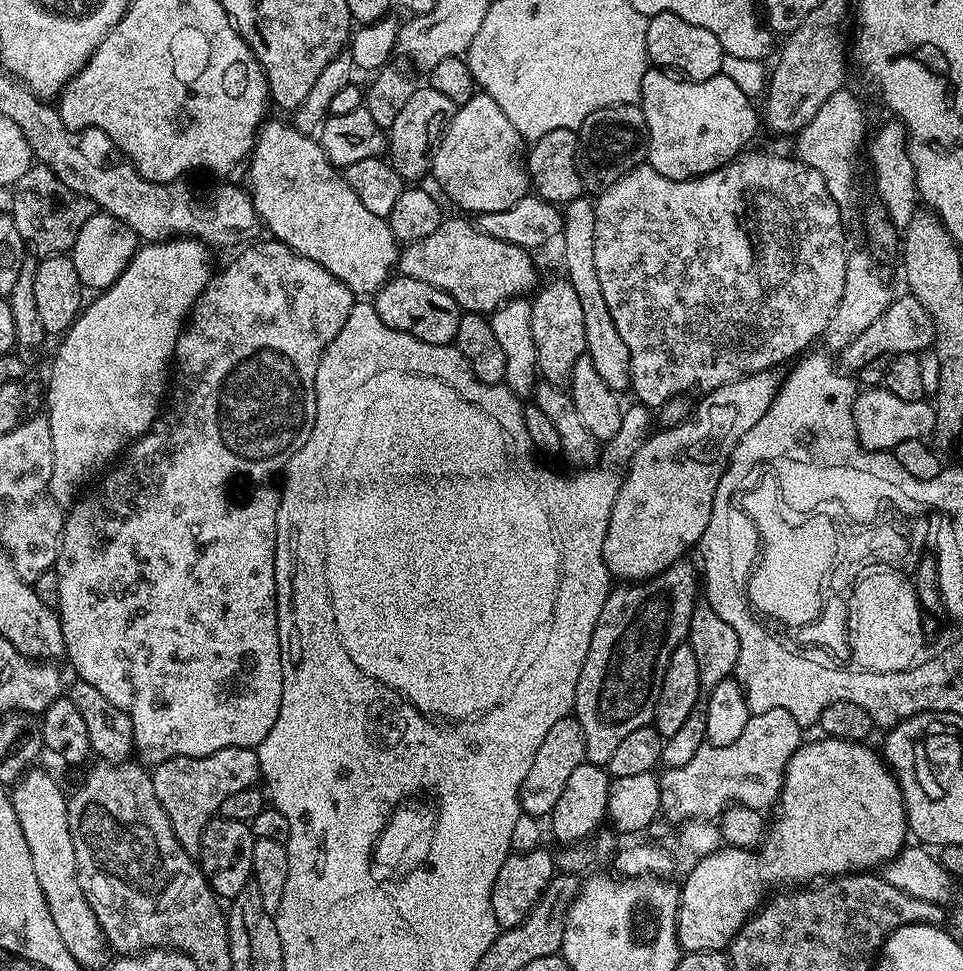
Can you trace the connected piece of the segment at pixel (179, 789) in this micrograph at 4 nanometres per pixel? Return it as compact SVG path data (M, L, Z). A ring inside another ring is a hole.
M223 748L205 756L175 756L155 765L151 769L151 774L154 794L158 794L158 802L162 802L162 810L166 810L166 818L170 818L174 838L178 838L181 846L194 858L200 855L202 830L206 830L209 819L219 813L222 802L226 802L230 794L253 787L261 779L256 748Z

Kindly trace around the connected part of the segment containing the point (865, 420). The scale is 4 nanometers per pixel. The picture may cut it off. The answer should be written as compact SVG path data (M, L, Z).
M868 386L860 391L852 401L852 417L860 444L869 452L895 450L902 442L924 440L935 433L936 409L927 399L906 402L883 386Z

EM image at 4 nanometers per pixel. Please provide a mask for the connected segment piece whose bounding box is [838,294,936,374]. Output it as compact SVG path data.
M911 294L897 295L889 304L888 309L876 319L873 324L866 326L866 330L862 330L862 334L852 337L851 342L838 352L838 364L845 373L859 374L862 366L866 366L866 362L874 362L874 358L889 358L898 355L900 352L921 353L925 349L933 347L936 338L936 327L928 311L922 306L922 302L918 302Z

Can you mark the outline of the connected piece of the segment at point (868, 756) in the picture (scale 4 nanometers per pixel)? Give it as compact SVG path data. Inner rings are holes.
M833 736L819 739L809 744L808 741L801 743L790 758L784 771L780 799L774 808L776 821L773 824L771 821L759 847L749 850L721 846L693 863L696 865L689 870L680 888L680 913L676 919L676 934L684 952L727 949L749 915L755 913L773 891L772 884L804 886L824 877L835 878L857 870L876 870L893 860L905 847L907 840L904 839L909 839L910 833L902 790L881 753L867 748L867 743L858 740L839 740Z

